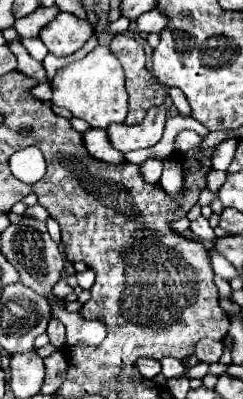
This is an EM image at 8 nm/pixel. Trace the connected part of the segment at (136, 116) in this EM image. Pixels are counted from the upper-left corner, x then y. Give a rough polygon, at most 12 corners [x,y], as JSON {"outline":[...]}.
{"outline":[[128,33],[114,35],[110,49],[126,73],[136,125],[168,89],[146,69],[144,47]]}

